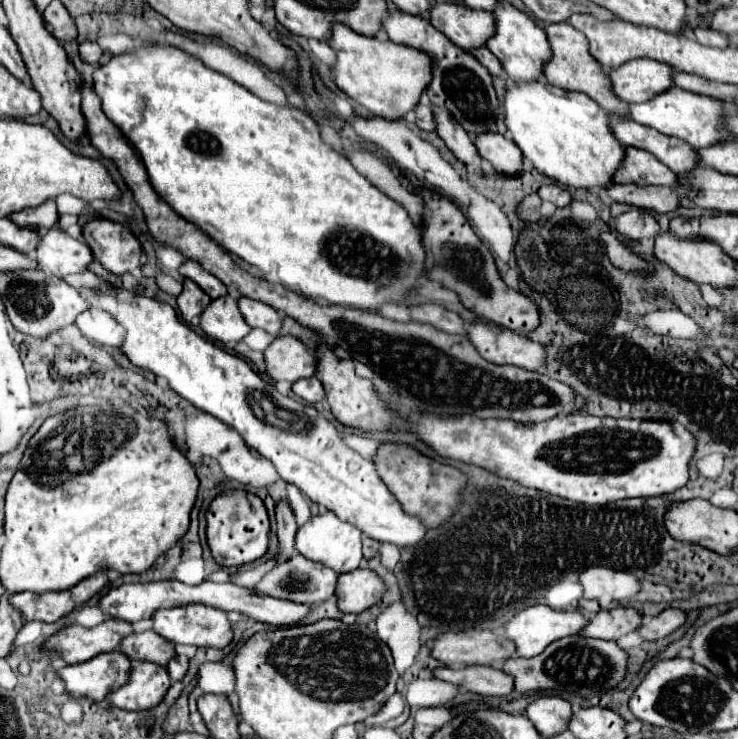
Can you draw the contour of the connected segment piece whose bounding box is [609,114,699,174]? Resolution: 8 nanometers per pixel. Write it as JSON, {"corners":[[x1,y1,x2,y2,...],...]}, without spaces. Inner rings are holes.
{"corners":[[609,114,609,128,621,144,651,152,659,162,663,162,673,172,681,174,699,166,695,164,695,156,691,156,691,146,687,146,683,140,655,132,647,126,633,122,627,116]]}

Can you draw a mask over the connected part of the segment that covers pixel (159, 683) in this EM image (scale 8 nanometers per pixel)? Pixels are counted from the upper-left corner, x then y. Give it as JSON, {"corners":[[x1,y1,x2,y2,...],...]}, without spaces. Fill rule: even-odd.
{"corners":[[141,662,129,670,127,682,109,692,105,702,123,710,149,710,155,708,171,686,167,670,153,662]]}

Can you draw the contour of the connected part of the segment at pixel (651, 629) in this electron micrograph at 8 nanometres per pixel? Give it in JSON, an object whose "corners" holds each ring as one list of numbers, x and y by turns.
{"corners":[[667,608,655,618,643,620,643,624,637,628,637,632,643,636,643,640,659,640,675,632,685,622,685,612,677,608]]}

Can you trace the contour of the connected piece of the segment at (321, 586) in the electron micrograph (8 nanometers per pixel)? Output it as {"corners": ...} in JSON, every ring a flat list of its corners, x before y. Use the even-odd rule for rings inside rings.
{"corners":[[295,554,285,562,277,562,261,578,261,582,253,588,253,592,273,596,273,598,279,598,279,600,291,600,291,602,301,602,301,604,317,604,317,602,333,596,335,586,337,586,337,578,339,578,339,574,335,570,331,570,329,566,325,566,321,562,307,560,301,554]]}

